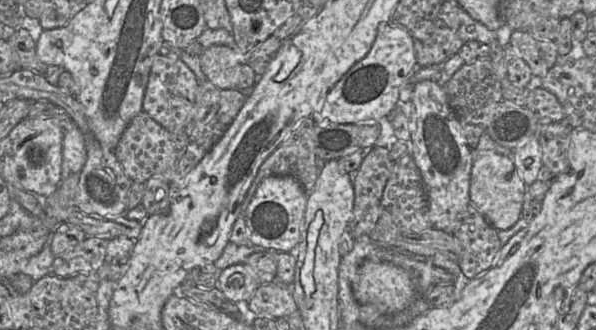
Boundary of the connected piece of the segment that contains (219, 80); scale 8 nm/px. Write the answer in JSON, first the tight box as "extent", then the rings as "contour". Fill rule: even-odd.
{"extent":[200,45,249,89],"contour":[[[212,45],[204,49],[200,62],[203,73],[218,89],[236,89],[241,67],[249,62],[249,54],[224,45]]]}

